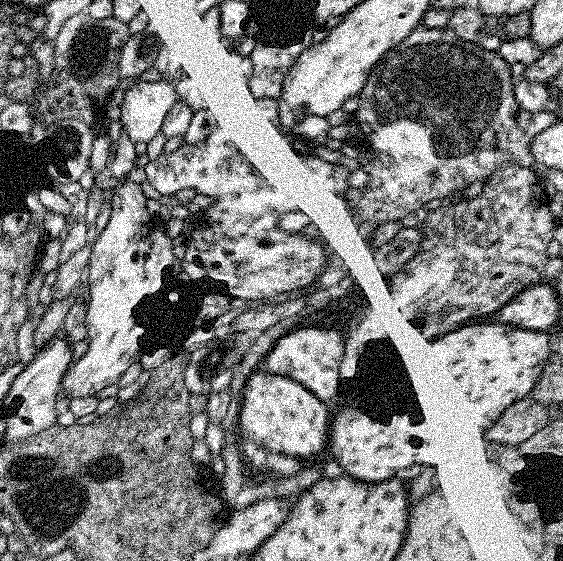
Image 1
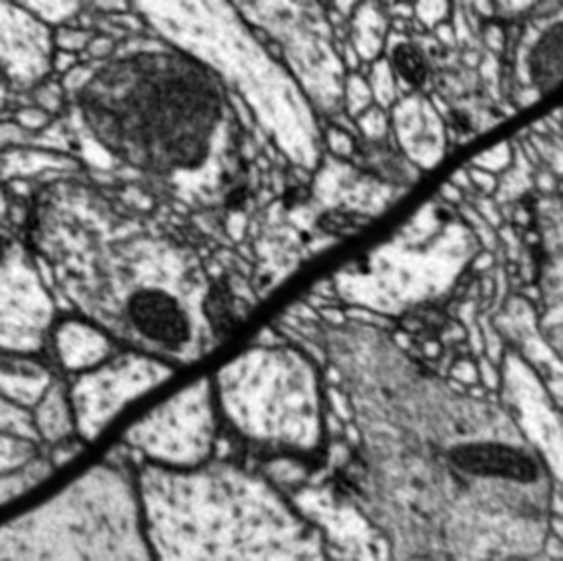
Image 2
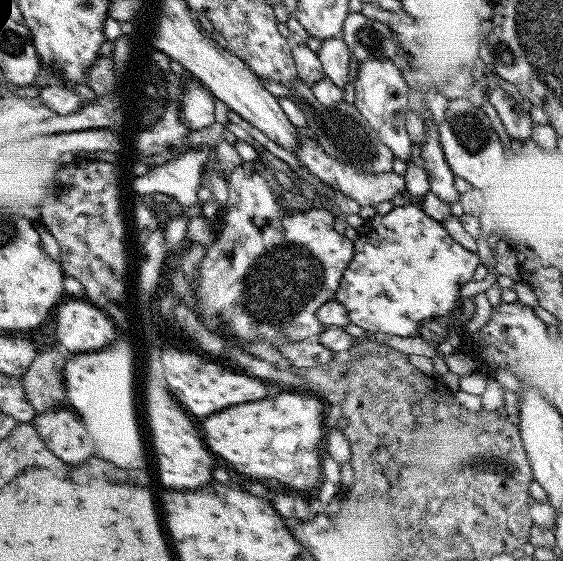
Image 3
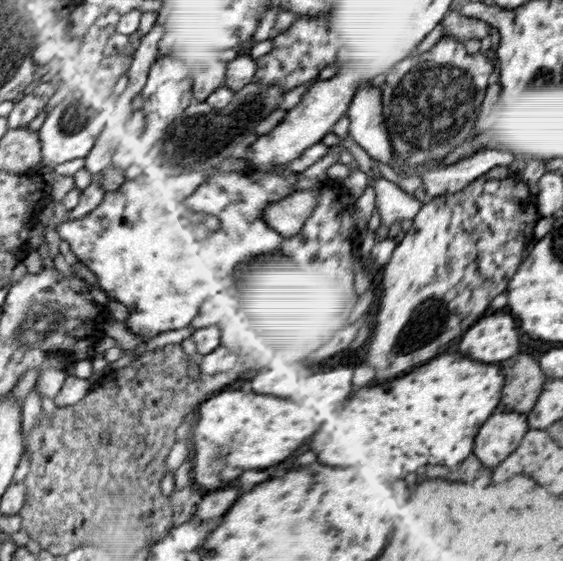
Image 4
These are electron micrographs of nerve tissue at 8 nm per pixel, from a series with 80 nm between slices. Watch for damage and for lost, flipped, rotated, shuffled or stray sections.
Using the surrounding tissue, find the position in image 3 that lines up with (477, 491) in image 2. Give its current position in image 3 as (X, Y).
(459, 492)

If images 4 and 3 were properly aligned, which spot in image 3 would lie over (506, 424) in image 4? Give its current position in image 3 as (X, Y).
(58, 419)

